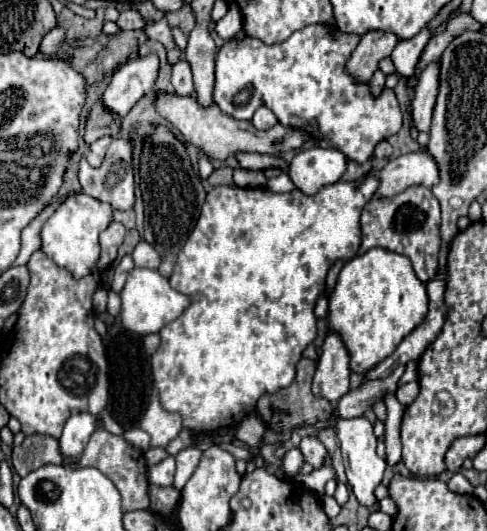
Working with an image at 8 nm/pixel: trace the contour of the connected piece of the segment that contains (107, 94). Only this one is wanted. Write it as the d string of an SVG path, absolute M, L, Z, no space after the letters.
M148 53L146 57L138 57L122 65L102 95L104 105L118 115L126 115L144 95L156 89L158 69L160 59L156 53Z

